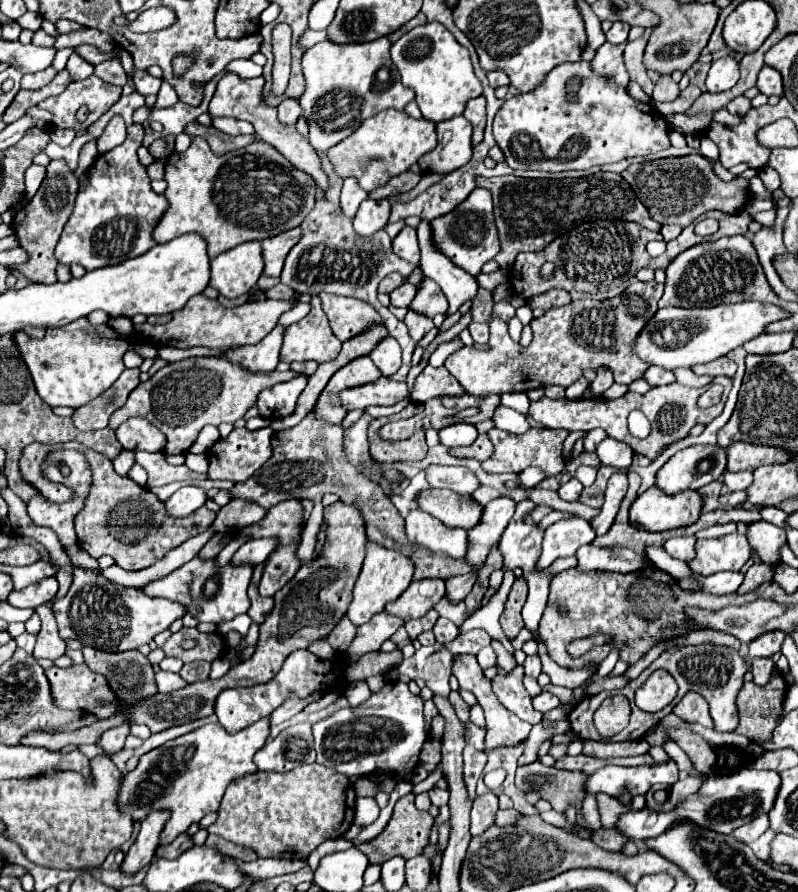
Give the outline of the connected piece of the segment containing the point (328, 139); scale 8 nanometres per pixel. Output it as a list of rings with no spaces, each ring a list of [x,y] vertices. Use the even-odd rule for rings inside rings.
[[[387,37],[369,41],[369,43],[353,43],[353,45],[337,45],[329,39],[325,39],[305,51],[303,75],[307,79],[307,89],[301,95],[301,107],[303,107],[303,115],[309,119],[309,127],[311,127],[309,141],[319,153],[325,153],[339,141],[347,139],[357,129],[355,119],[357,119],[357,125],[361,125],[367,117],[371,117],[383,109],[389,109],[389,107],[405,109],[405,105],[415,99],[413,89],[403,87],[403,83],[401,83],[401,77],[389,57],[389,47],[391,47],[391,41]]]

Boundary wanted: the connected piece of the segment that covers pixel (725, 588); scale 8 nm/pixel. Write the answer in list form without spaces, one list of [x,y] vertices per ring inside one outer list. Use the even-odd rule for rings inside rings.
[[[723,571],[723,573],[709,575],[709,577],[699,577],[699,575],[693,575],[693,577],[699,579],[699,583],[703,585],[703,591],[713,593],[713,595],[733,593],[743,583],[743,573],[739,571]]]

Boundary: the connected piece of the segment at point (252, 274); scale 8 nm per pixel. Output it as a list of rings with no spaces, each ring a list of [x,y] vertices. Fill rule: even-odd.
[[[241,243],[211,261],[211,287],[229,299],[245,295],[263,273],[261,243]]]

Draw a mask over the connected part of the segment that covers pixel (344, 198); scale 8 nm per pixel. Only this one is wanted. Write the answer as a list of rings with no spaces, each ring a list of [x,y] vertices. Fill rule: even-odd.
[[[349,177],[343,183],[343,191],[341,191],[341,209],[347,217],[355,217],[361,201],[367,199],[367,193],[357,185],[357,179]]]

